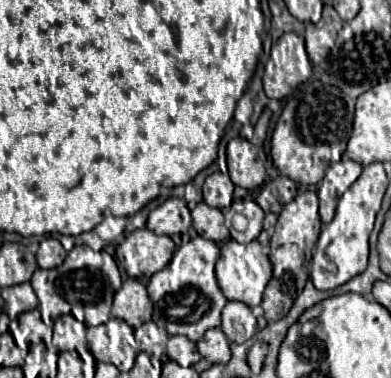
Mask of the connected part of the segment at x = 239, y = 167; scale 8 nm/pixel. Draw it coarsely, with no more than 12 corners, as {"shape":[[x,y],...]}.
{"shape":[[235,137],[227,145],[231,181],[257,189],[265,179],[263,148]]}

